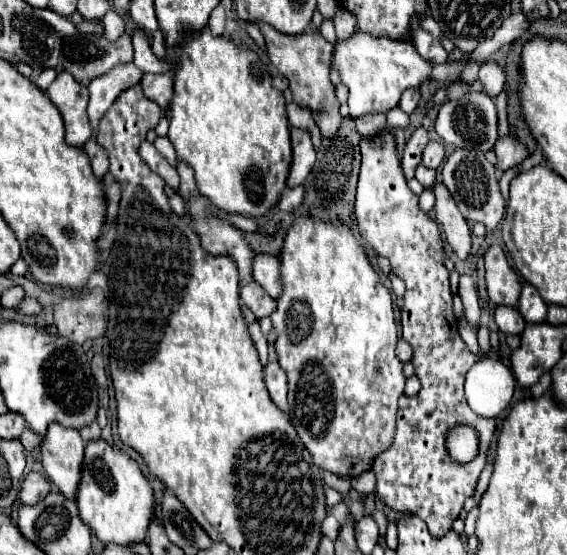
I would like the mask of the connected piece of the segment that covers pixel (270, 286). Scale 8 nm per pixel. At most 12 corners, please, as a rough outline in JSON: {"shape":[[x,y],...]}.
{"shape":[[254,253],[252,277],[272,299],[280,295],[278,257]]}

